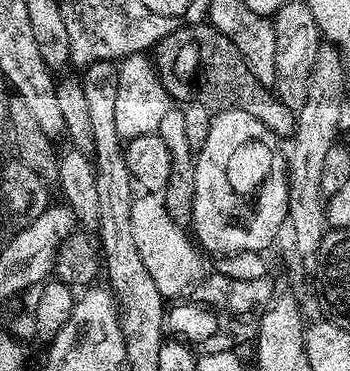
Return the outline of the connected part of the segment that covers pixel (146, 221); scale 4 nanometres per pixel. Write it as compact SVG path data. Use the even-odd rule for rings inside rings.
M142 194L135 199L132 206L132 239L136 242L136 254L140 254L149 277L156 282L156 290L160 290L164 298L181 298L204 279L203 253L195 247L187 233L187 237L182 233L181 228L168 214L161 195Z

